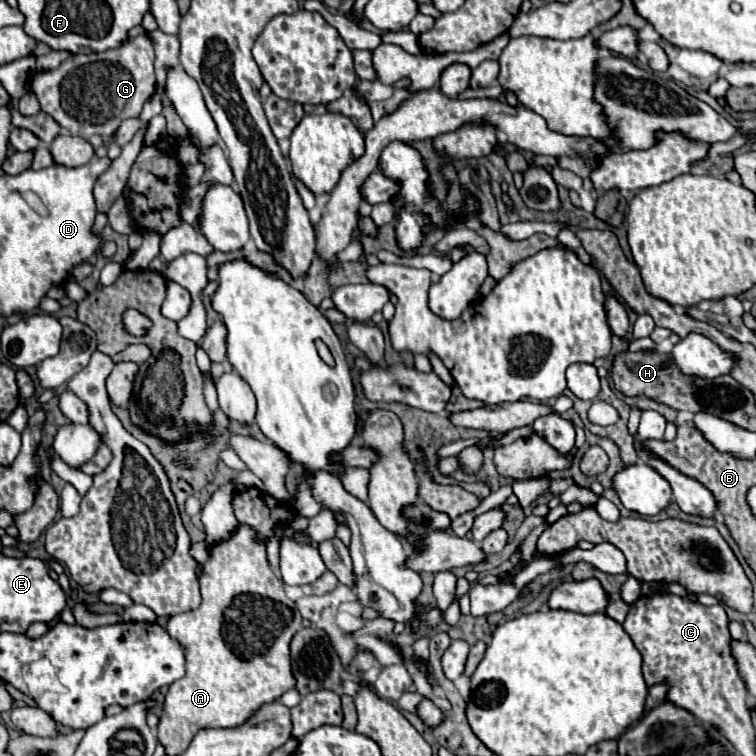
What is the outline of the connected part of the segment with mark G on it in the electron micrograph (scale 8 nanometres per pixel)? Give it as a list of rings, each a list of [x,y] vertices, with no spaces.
[[[142,34],[122,48],[114,48],[110,52],[70,56],[54,70],[36,72],[30,88],[36,94],[42,110],[70,134],[82,138],[92,134],[114,138],[120,122],[130,116],[138,116],[142,104],[156,88],[152,40]]]

